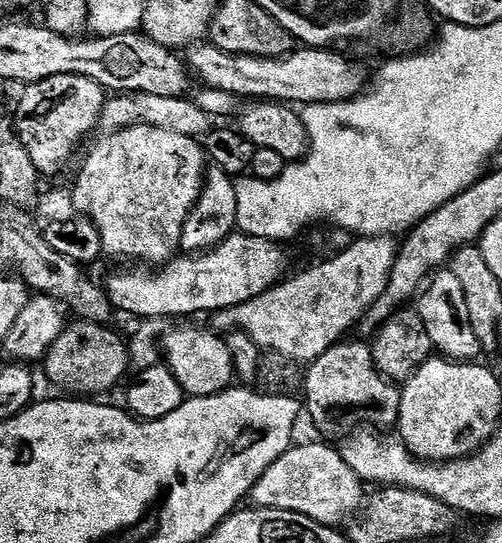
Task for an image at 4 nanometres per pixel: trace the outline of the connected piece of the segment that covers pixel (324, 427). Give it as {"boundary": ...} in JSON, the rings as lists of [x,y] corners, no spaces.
{"boundary":[[[347,343],[334,344],[332,348],[325,350],[325,354],[321,354],[321,358],[312,360],[306,369],[301,389],[302,395],[307,395],[307,404],[305,400],[306,415],[307,412],[311,415],[311,420],[315,423],[316,430],[323,435],[320,437],[326,438],[331,442],[339,442],[344,438],[350,437],[358,429],[355,428],[358,424],[364,424],[367,427],[364,429],[367,430],[379,430],[375,428],[394,429],[398,425],[399,411],[401,410],[402,391],[377,370],[377,366],[371,357],[370,347],[366,343]]]}

